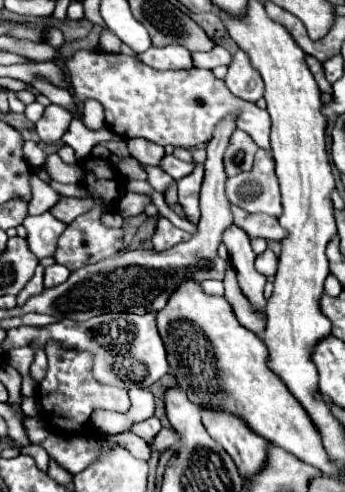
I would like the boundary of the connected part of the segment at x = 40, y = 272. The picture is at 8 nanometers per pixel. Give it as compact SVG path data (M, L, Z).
M38 265L34 277L32 277L32 279L26 283L26 287L20 291L20 295L18 295L18 305L24 305L24 301L26 301L28 297L34 297L36 293L42 293L42 289L44 289L42 277L44 277L44 267Z

